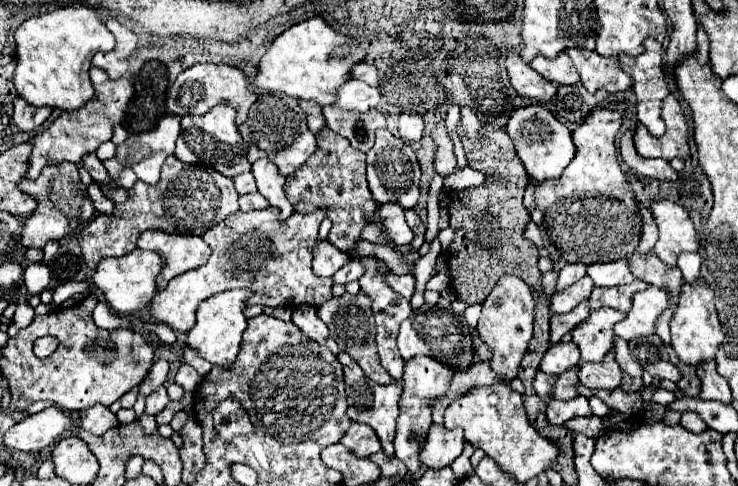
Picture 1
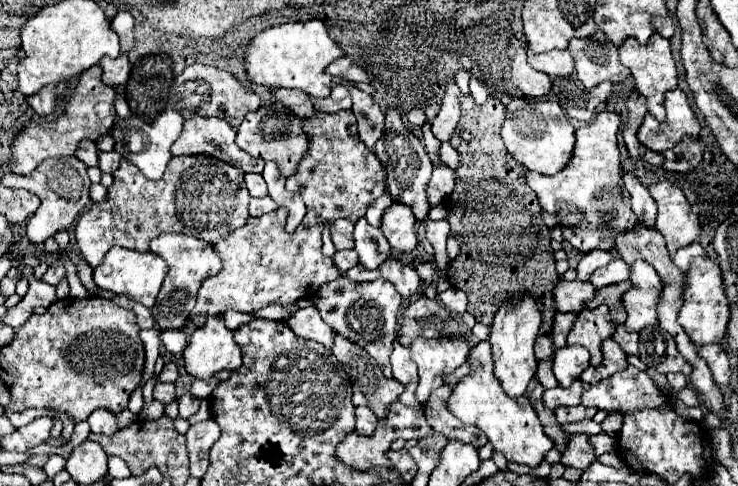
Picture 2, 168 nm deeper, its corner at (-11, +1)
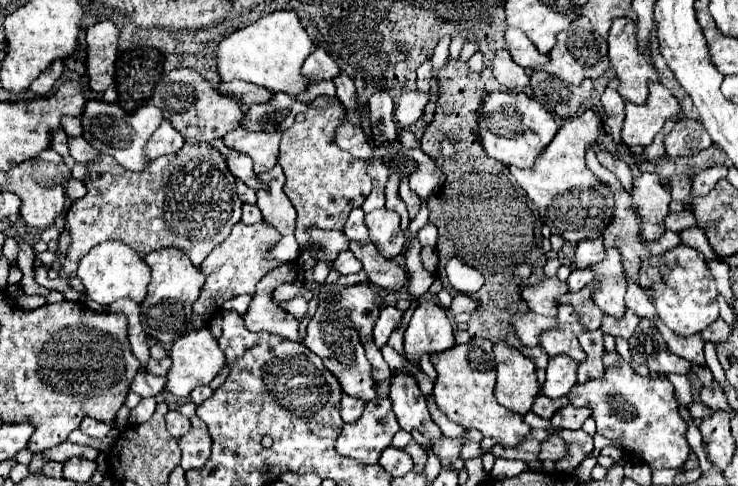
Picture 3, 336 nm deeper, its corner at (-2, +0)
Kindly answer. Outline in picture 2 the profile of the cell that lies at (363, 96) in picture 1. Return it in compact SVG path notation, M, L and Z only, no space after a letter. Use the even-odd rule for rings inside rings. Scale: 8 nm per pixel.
M333 85L331 95L327 99L313 99L313 105L317 111L325 113L337 113L341 109L351 109L351 95L345 85Z

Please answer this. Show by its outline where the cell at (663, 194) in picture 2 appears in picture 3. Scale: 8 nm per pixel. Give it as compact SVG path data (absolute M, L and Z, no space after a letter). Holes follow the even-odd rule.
M640 174L634 178L630 198L642 222L642 236L646 240L658 240L664 232L664 218L670 214L670 188L660 182L658 174Z

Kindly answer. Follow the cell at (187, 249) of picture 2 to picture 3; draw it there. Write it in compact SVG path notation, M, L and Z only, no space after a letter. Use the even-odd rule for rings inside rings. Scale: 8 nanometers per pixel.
M162 248L156 252L150 252L144 262L152 270L152 280L148 284L148 294L142 300L140 308L140 322L146 334L162 344L172 344L178 340L182 334L190 332L190 314L192 314L192 304L200 296L200 288L204 284L204 274L192 266L186 254L174 248Z

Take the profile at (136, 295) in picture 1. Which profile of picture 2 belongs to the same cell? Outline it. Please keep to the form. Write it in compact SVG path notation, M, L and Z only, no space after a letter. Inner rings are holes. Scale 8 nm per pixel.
M113 247L105 255L105 261L93 269L93 279L95 279L97 287L109 289L117 295L127 295L131 301L143 303L147 309L151 309L155 305L155 299L157 299L157 293L161 289L165 275L167 275L167 265L159 255L155 255L151 251L139 253L139 251L131 251L131 249L123 249L123 247Z

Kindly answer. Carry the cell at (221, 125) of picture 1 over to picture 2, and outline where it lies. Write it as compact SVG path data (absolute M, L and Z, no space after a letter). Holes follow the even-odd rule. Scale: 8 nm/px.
M195 115L195 117L185 121L179 139L171 147L171 153L173 155L199 155L199 153L205 153L207 157L227 161L229 165L235 165L235 167L243 169L245 173L261 173L263 171L263 161L259 161L259 159L251 157L249 153L245 153L243 149L239 149L239 145L235 143L235 135L237 135L237 129L231 127L227 121L223 121L219 117L199 117L199 115Z

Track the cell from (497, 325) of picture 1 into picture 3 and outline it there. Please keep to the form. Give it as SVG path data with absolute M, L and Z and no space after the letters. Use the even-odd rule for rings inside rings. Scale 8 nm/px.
M506 342L494 344L494 356L496 356L496 400L518 412L526 414L532 410L534 398L538 394L538 380L536 380L536 368L532 360L522 356L516 348L508 346Z

